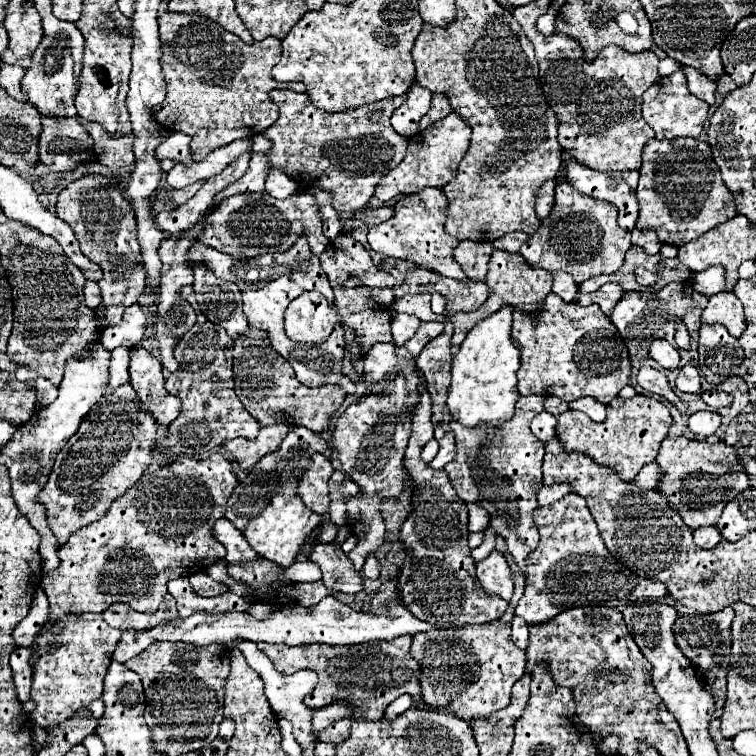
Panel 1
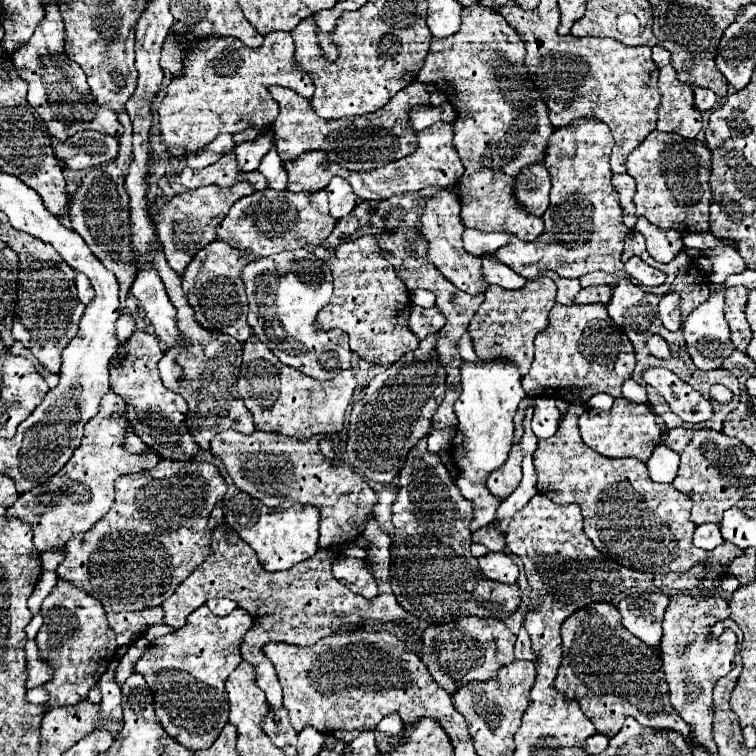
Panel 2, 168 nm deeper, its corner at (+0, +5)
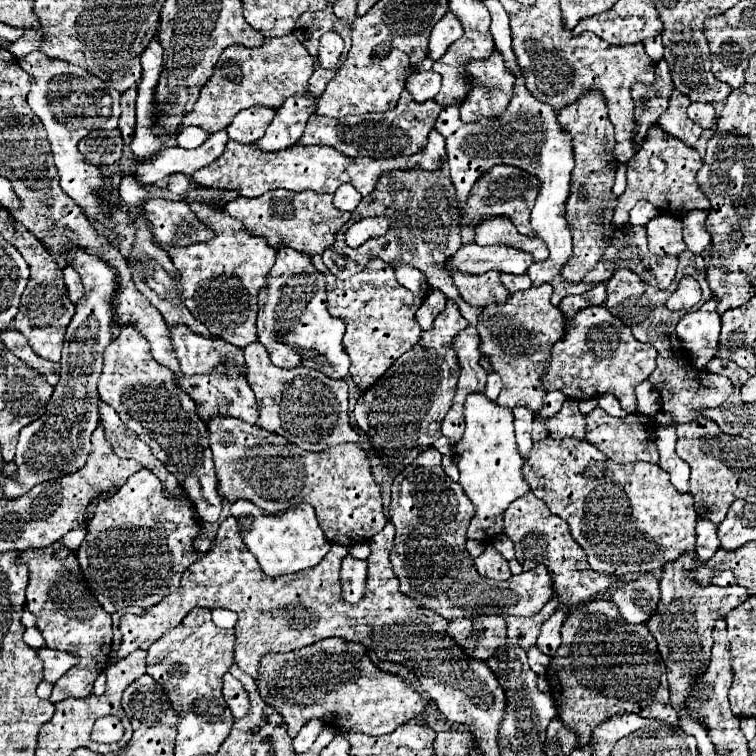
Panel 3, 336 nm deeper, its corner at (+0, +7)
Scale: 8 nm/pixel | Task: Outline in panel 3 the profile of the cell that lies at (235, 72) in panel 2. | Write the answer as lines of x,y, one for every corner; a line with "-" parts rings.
328,32
320,38
318,46
318,58
312,58
306,48
294,38
292,34
280,36
280,38
264,38
264,44
260,48
246,48
246,46
230,46
222,52
214,76
210,82
202,88
202,94
198,102
194,104
194,110
184,116
184,126
200,126
208,134
218,132
230,124
230,120
244,108
250,108
254,104
266,104
272,108
278,108
282,100
294,94
306,94
308,78
314,72
316,62
322,68
336,68
340,56
342,56
344,40
338,32

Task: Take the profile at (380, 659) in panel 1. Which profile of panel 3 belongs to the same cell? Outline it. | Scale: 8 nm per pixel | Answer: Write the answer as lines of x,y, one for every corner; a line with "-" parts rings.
326,638
290,654
262,656
258,668
258,692
262,700
266,700
266,704
278,708
278,714
284,716
290,738
294,738
300,728
312,718
322,718
326,726
332,726
334,730
356,730
370,736
382,736
394,732
398,726
412,718
424,718
428,706
418,692
410,690
408,682
402,682
398,676
378,670
370,662
368,652
362,644
346,642
342,638

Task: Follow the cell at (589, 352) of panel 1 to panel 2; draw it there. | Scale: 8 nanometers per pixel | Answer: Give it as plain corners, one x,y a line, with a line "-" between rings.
554,304
548,316
548,328
534,338
534,362
522,378
528,396
554,396
570,404
586,404
598,392
622,396
620,386
634,372
634,348
626,334
608,318
604,304

